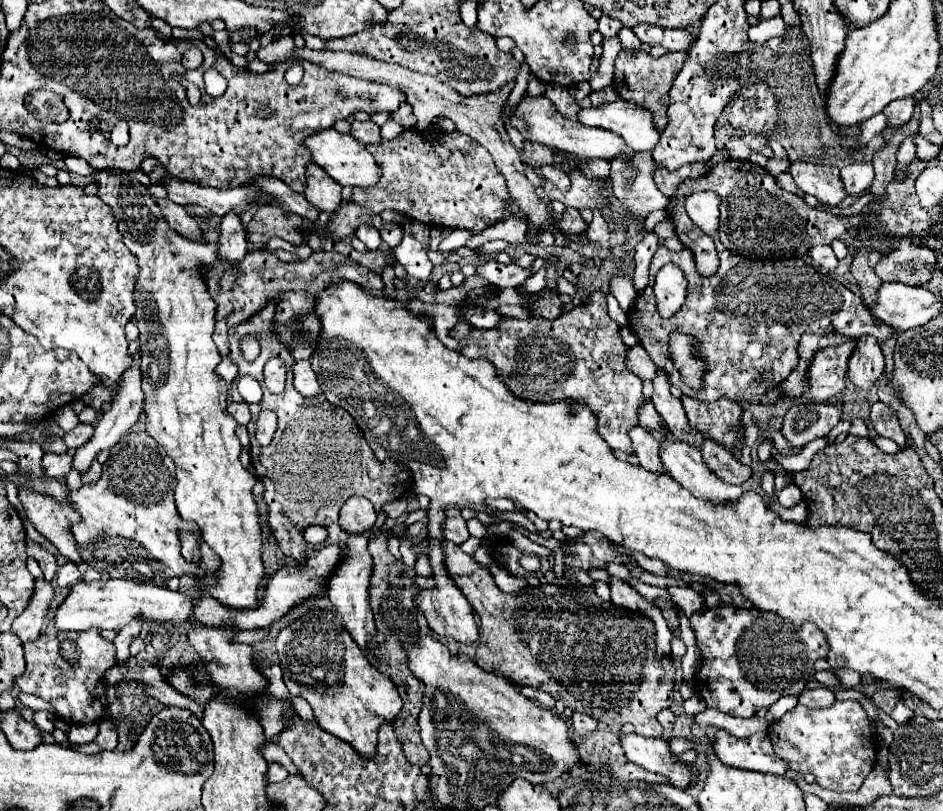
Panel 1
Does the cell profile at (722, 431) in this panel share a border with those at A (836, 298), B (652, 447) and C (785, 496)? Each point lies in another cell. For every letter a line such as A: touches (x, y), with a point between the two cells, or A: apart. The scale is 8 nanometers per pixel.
A: touches (717, 399)
B: apart
C: apart

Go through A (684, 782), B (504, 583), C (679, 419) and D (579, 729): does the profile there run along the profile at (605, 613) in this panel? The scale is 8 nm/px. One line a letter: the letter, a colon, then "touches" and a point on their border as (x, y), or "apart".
A: touches (647, 736)
B: touches (499, 587)
C: apart
D: touches (588, 716)

